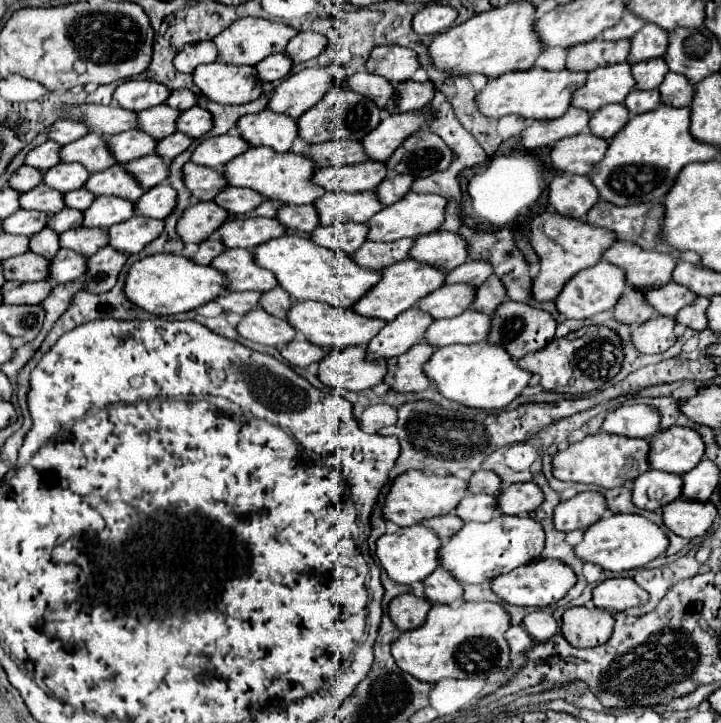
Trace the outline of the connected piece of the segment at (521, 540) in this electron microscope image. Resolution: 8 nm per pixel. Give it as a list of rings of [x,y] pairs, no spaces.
[[[498,514],[490,522],[466,522],[452,540],[442,544],[438,562],[446,572],[452,572],[462,584],[490,582],[492,578],[506,574],[522,564],[530,564],[540,558],[544,550],[544,530],[528,516]]]

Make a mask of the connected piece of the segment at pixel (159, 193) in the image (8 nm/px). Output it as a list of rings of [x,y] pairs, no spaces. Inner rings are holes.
[[[170,184],[150,188],[138,202],[136,212],[148,218],[166,218],[176,208],[176,190]]]

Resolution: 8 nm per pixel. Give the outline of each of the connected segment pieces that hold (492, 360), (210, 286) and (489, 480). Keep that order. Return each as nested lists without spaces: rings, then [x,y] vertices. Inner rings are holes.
[[[452,344],[448,348],[436,348],[432,358],[424,366],[426,376],[436,382],[442,396],[460,402],[462,406],[480,410],[502,410],[528,386],[532,374],[522,370],[504,348],[498,344]]]
[[[164,252],[156,256],[146,256],[144,260],[132,264],[126,276],[126,296],[130,302],[134,302],[150,314],[170,316],[212,302],[214,298],[226,292],[224,284],[228,284],[228,278],[222,272],[214,272],[212,266],[200,266],[186,256]]]
[[[480,470],[480,472],[472,474],[472,478],[470,478],[470,482],[468,482],[468,492],[472,492],[472,494],[482,492],[482,494],[492,494],[492,496],[496,496],[498,490],[500,490],[500,478],[498,478],[494,472],[484,472],[484,470]]]

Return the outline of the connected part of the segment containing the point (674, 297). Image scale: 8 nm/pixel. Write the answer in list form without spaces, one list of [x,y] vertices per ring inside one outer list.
[[[672,282],[646,292],[646,302],[658,314],[670,316],[670,318],[674,318],[676,312],[680,308],[684,308],[686,304],[692,304],[692,300],[696,300],[696,296],[692,296],[692,292],[688,292],[688,288],[684,288],[680,284],[672,284]]]

